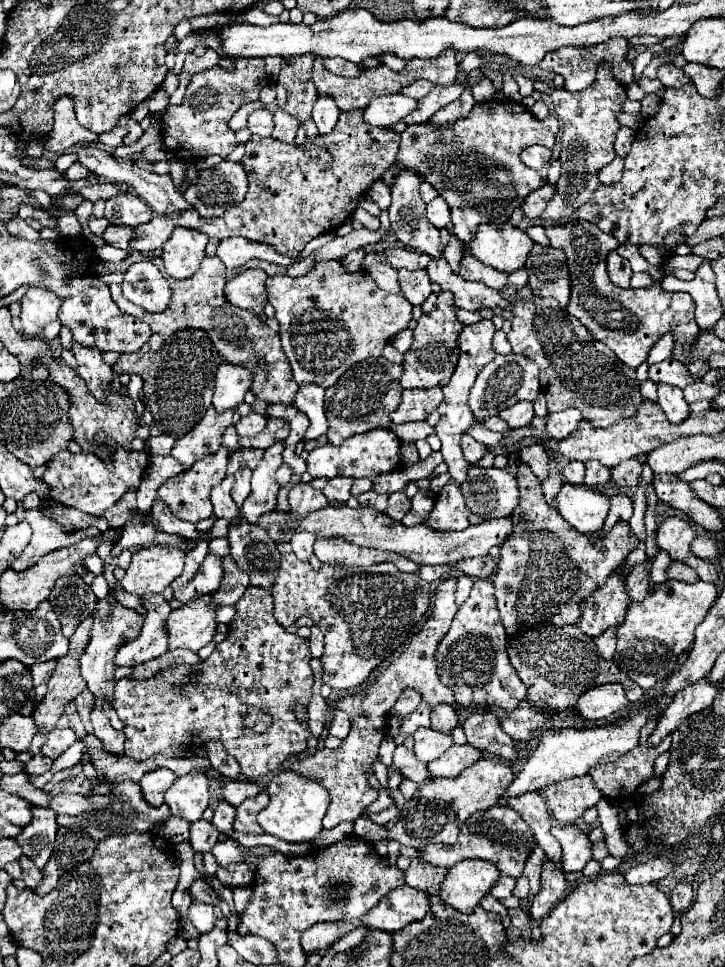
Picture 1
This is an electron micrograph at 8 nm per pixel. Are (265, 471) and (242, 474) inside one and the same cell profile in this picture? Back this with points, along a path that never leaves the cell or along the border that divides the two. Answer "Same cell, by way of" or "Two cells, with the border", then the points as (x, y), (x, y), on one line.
Two cells, with the border (240, 508), (243, 506), (245, 499), (249, 496), (249, 493), (251, 493), (251, 477), (253, 477), (253, 470)

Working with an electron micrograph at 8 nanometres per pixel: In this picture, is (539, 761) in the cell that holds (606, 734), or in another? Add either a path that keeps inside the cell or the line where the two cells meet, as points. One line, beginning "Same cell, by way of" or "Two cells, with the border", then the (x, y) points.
Same cell, by way of (572, 749)

